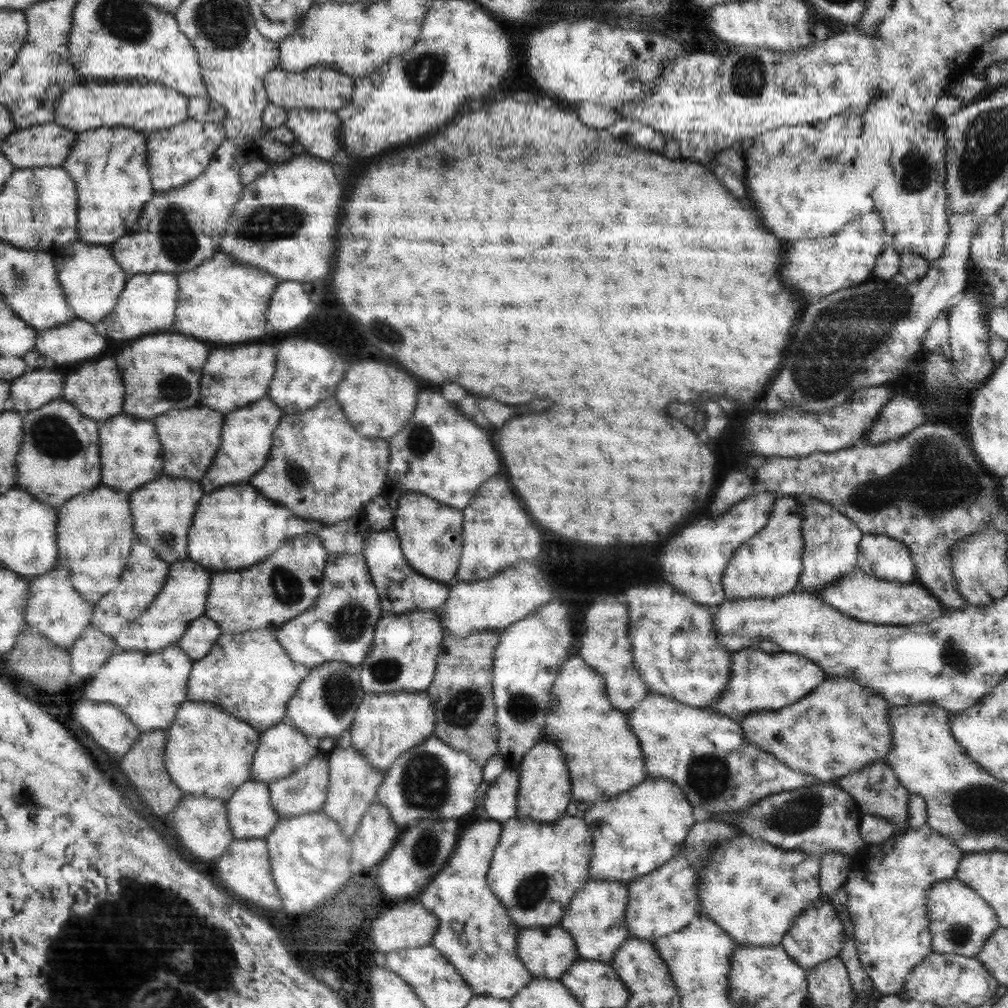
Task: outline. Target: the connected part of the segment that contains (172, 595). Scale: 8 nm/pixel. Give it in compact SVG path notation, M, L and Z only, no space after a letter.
M188 558L169 564L169 574L161 590L137 620L127 626L119 626L112 635L117 648L123 651L155 652L163 647L175 645L183 636L187 625L203 614L205 598L208 593L210 576L202 566L197 566Z

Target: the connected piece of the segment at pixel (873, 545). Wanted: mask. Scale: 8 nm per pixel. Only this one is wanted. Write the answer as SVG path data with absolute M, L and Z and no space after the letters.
M881 534L861 535L856 566L881 580L909 583L915 579L909 549L902 542Z

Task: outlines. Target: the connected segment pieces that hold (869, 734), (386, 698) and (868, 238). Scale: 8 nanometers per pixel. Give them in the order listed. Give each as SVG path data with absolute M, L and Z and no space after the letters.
M825 678L819 686L797 702L776 711L750 712L738 726L741 727L742 735L750 743L756 744L758 749L772 754L795 772L814 776L816 780L823 782L829 778L838 779L850 772L861 770L870 762L883 761L886 758L892 743L888 725L888 710L891 707L870 688L857 686L855 682L847 679Z
M395 691L387 694L373 694L371 692L364 693L361 697L348 731L352 747L356 748L374 769L384 772L399 755L421 744L427 737L432 736L435 723L434 706L425 691Z
M876 212L857 215L833 236L799 239L789 242L783 256L783 282L805 300L817 302L829 293L853 286L871 277L875 261L884 247L882 224Z

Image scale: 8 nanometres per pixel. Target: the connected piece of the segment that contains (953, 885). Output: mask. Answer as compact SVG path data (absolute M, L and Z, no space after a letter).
M955 877L933 883L927 891L925 906L931 948L933 952L939 954L952 953L968 958L975 957L985 940L998 927L993 909L985 904L985 901L972 889L964 886Z

